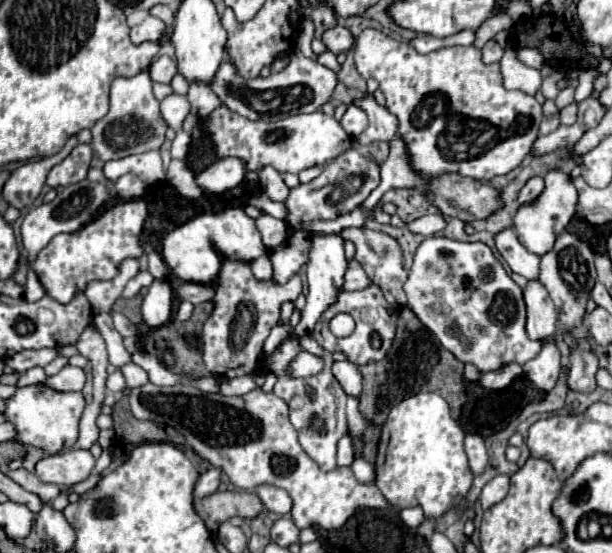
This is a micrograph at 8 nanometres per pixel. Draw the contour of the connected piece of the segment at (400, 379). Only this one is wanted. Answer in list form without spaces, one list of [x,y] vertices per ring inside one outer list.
[[[401,308],[399,322],[397,322],[397,336],[393,340],[391,350],[381,362],[365,364],[359,368],[363,374],[363,394],[359,402],[359,412],[365,418],[365,430],[363,438],[353,436],[355,446],[355,458],[365,458],[371,464],[377,458],[377,444],[379,444],[379,428],[383,426],[383,420],[387,418],[387,412],[393,408],[393,404],[399,404],[399,400],[415,394],[415,392],[441,392],[447,396],[451,404],[451,416],[457,420],[461,414],[461,408],[465,404],[465,386],[463,386],[463,362],[455,360],[451,352],[447,352],[439,340],[419,322],[419,318],[409,310]]]

